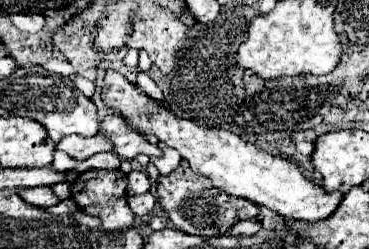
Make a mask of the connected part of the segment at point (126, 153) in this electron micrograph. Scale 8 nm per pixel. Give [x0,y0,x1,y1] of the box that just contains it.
[100,114,160,160]

